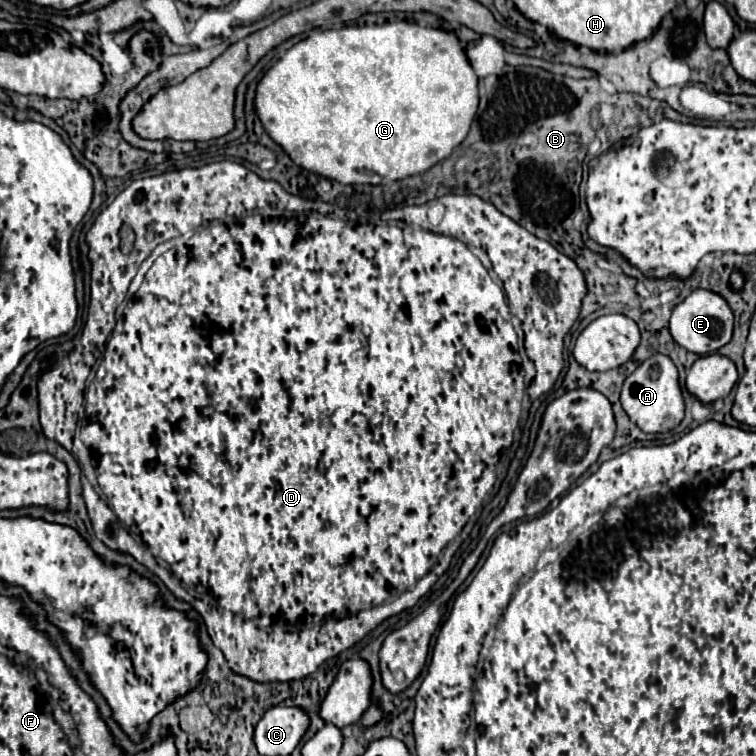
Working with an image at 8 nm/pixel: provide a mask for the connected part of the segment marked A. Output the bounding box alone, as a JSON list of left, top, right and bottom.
[620,354,684,434]

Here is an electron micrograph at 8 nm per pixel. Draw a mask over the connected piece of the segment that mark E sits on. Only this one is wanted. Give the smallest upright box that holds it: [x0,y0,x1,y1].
[670,290,734,356]

